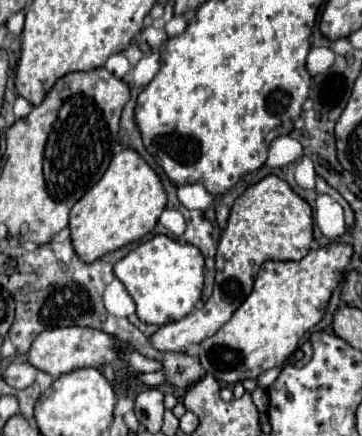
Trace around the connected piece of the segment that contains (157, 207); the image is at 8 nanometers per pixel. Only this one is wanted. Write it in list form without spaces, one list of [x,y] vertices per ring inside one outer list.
[[[121,150],[111,160],[103,178],[71,208],[69,228],[75,252],[79,252],[79,258],[83,262],[93,262],[107,252],[141,240],[155,228],[165,204],[167,194],[163,190],[159,174],[141,158],[137,150]]]

